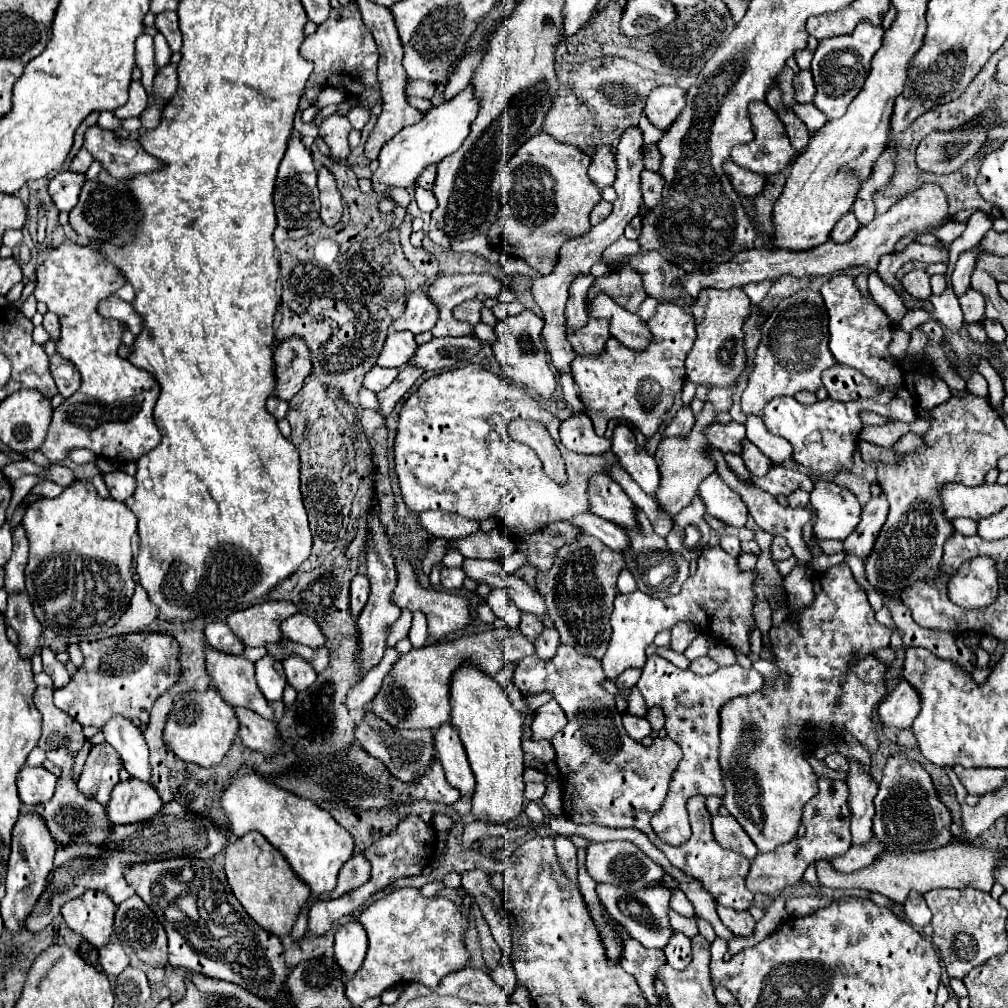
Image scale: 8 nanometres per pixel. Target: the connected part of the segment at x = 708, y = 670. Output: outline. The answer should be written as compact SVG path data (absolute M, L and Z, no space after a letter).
M708 656L692 660L692 664L690 664L690 670L694 674L712 674L712 672L716 672L716 668L718 668L718 664L712 662L712 658L708 658Z

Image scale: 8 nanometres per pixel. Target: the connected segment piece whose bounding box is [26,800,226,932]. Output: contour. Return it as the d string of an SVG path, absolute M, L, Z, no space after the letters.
M178 802L164 804L162 812L152 816L146 822L140 824L128 824L128 826L116 826L110 840L102 846L102 850L96 852L96 846L58 846L54 868L48 876L48 888L40 896L38 904L34 906L30 918L26 920L26 928L32 932L44 930L54 916L60 914L60 908L72 900L82 896L86 890L100 890L108 892L114 900L114 904L124 902L134 894L134 890L126 884L124 868L136 862L144 860L162 860L162 858L214 858L218 852L222 852L226 844L226 836L222 830L214 828L212 822L204 816L192 814L192 818L180 820L180 806Z

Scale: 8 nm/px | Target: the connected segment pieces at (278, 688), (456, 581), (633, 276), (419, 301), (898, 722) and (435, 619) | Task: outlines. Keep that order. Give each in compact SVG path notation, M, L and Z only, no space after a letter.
M264 656L256 662L256 682L266 696L266 700L282 700L282 690L286 686L286 676L282 662L276 660L274 656Z
M442 568L442 574L440 574L440 582L446 590L462 588L464 578L466 578L466 572L462 568Z
M622 264L618 268L612 268L606 276L594 278L586 304L590 302L592 296L596 296L596 292L604 292L604 294L612 296L612 300L616 300L616 304L620 304L622 308L626 308L628 312L634 312L634 314L638 312L640 304L648 298L644 284L640 280L640 272L636 272L630 264Z
M416 290L414 294L410 294L406 312L402 318L398 318L394 322L394 328L420 334L420 332L432 330L436 320L438 320L436 304L432 304L432 300L428 300L428 294L424 294L424 290Z
M900 680L892 694L888 694L886 700L878 706L878 718L882 726L890 726L896 730L910 728L918 712L918 692L906 680Z
M396 556L396 574L398 574L398 586L394 588L394 594L392 594L392 602L398 606L398 608L406 608L410 612L424 612L426 620L428 620L428 642L444 642L444 638L452 632L458 632L460 628L466 628L468 624L472 624L472 616L470 616L470 602L468 602L468 596L462 596L462 594L454 594L454 592L446 592L446 590L434 590L434 588L422 588L418 578L416 578L416 572L412 568L412 564L402 558L402 556Z

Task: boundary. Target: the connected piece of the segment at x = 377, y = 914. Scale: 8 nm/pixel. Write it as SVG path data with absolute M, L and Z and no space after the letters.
M404 886L372 902L362 912L360 922L368 932L368 954L360 972L346 984L346 996L354 1006L360 1006L366 998L380 996L386 988L408 982L420 982L436 990L444 976L464 968L470 960L464 944L468 918L448 898L424 898L418 888Z

